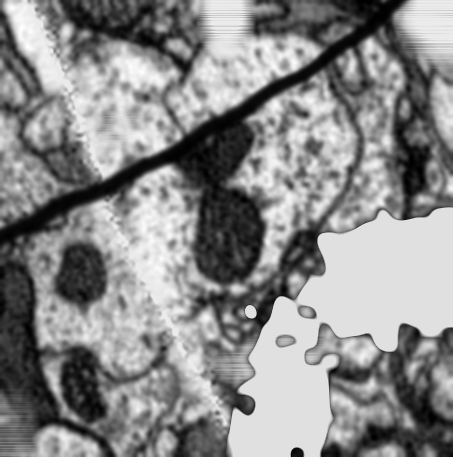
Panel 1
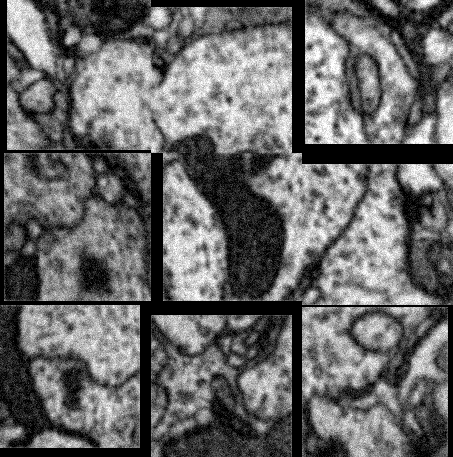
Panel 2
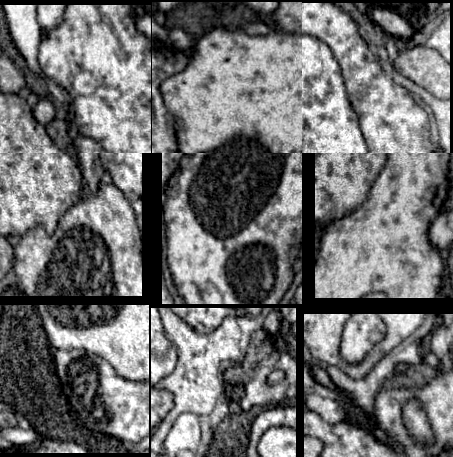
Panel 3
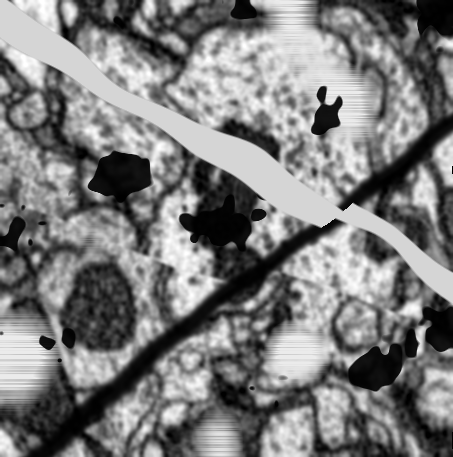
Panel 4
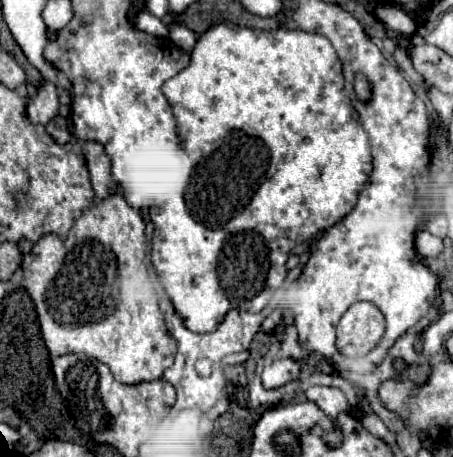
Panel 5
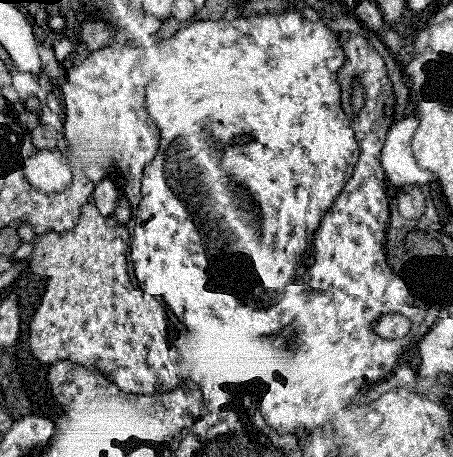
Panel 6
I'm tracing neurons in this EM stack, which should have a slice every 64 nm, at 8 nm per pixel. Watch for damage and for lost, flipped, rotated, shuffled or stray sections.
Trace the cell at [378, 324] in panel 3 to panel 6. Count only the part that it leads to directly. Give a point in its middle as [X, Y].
[392, 326]

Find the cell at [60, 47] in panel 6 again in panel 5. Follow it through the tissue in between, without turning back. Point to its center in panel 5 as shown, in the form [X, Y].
[58, 12]

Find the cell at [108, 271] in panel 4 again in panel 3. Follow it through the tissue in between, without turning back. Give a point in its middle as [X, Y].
[89, 287]

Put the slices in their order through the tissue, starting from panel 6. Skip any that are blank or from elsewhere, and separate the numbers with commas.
6, 2, 1, 4, 5, 3

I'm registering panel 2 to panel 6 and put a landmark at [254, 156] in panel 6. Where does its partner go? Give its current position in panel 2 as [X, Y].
[277, 168]

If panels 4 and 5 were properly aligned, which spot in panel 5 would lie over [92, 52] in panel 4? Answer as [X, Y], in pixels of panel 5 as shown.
[89, 55]

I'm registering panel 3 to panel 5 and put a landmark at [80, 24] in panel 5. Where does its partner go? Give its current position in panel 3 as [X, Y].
[79, 29]

